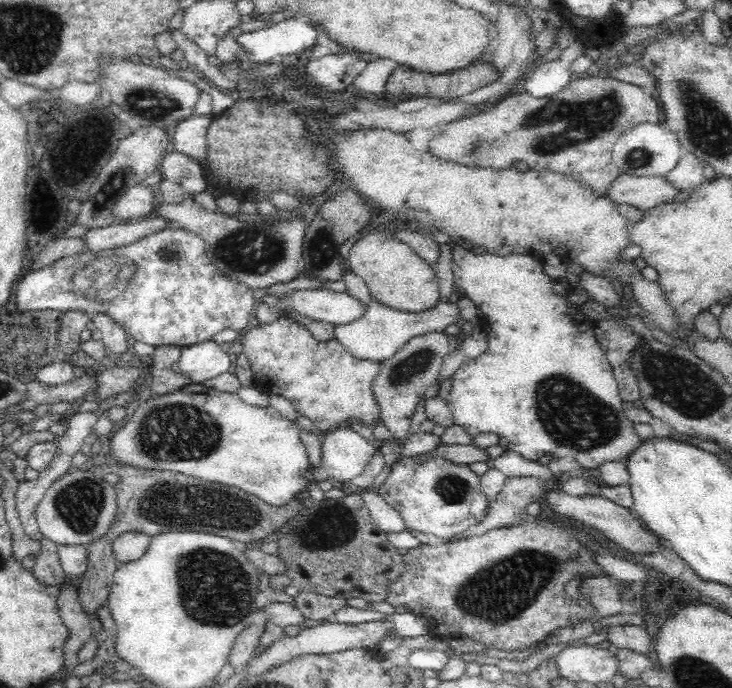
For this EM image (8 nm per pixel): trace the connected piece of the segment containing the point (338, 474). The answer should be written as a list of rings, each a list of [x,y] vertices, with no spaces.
[[[338,428],[321,442],[320,466],[337,484],[348,484],[360,476],[376,449],[350,428]]]

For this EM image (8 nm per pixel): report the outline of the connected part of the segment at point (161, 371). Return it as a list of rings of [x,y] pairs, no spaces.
[[[159,346],[152,354],[153,372],[150,398],[169,394],[191,383],[186,375],[174,372],[172,364],[178,362],[182,347]]]

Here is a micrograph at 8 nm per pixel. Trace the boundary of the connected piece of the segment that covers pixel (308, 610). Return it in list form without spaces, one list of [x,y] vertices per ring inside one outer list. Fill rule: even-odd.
[[[299,591],[293,602],[307,624],[329,621],[338,610],[350,606],[345,598],[327,597],[310,591]]]

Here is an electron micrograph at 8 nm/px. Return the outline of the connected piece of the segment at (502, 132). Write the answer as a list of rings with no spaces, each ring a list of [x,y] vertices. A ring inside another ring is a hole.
[[[587,75],[575,80],[570,79],[569,83],[566,84],[561,91],[555,92],[553,95],[536,99],[527,92],[515,95],[513,94],[508,98],[495,103],[493,108],[490,108],[486,112],[482,112],[475,117],[466,117],[461,118],[460,120],[454,120],[452,124],[443,126],[433,132],[428,153],[430,153],[430,155],[434,155],[434,158],[442,159],[448,163],[456,163],[466,167],[489,168],[492,171],[504,171],[505,168],[514,167],[517,162],[524,160],[524,162],[526,162],[532,170],[552,170],[554,174],[560,174],[562,176],[569,177],[570,179],[574,179],[574,182],[578,183],[578,186],[586,187],[586,190],[595,192],[598,195],[604,195],[608,188],[610,188],[611,181],[613,181],[619,173],[618,168],[615,167],[615,164],[611,160],[611,152],[617,144],[617,141],[625,135],[626,131],[632,130],[632,128],[637,127],[638,124],[658,124],[658,122],[662,122],[662,109],[660,108],[660,102],[653,95],[647,93],[643,88],[640,88],[635,84],[625,83],[612,78],[594,78]]]

